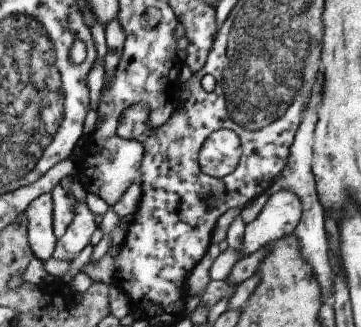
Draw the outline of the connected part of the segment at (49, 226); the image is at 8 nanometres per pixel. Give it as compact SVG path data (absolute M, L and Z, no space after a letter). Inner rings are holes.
M45 193L26 210L30 245L44 263L54 258L59 239L54 233L54 206L52 193Z

